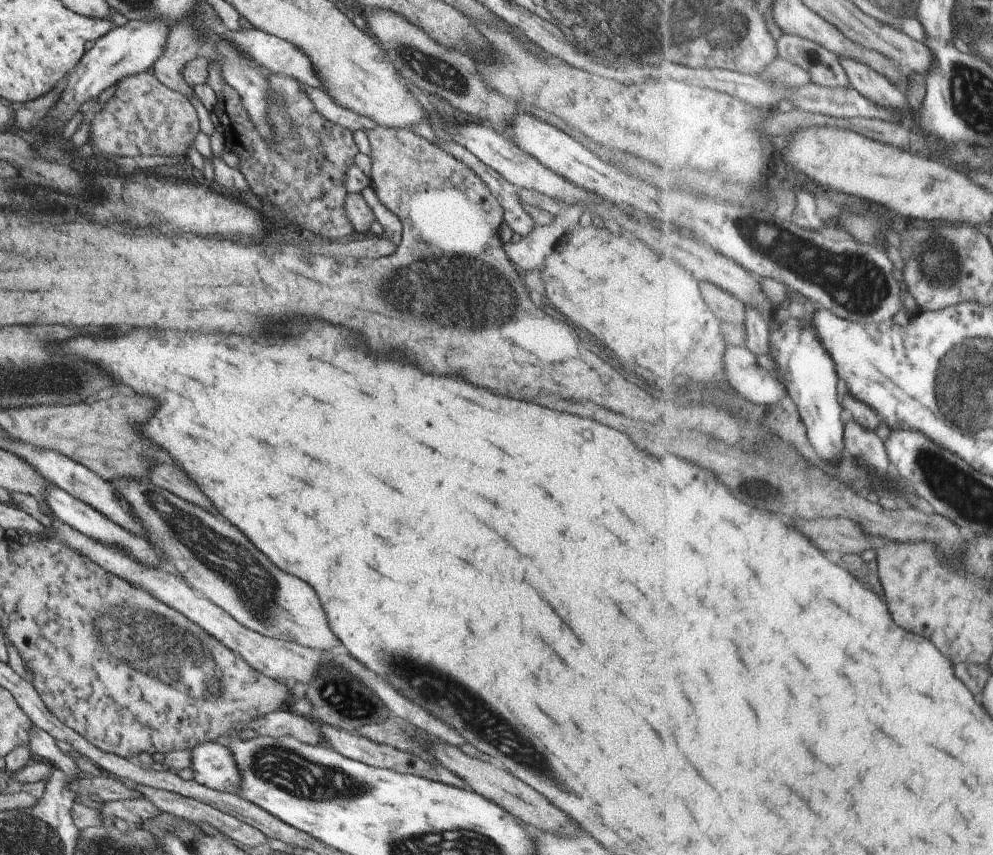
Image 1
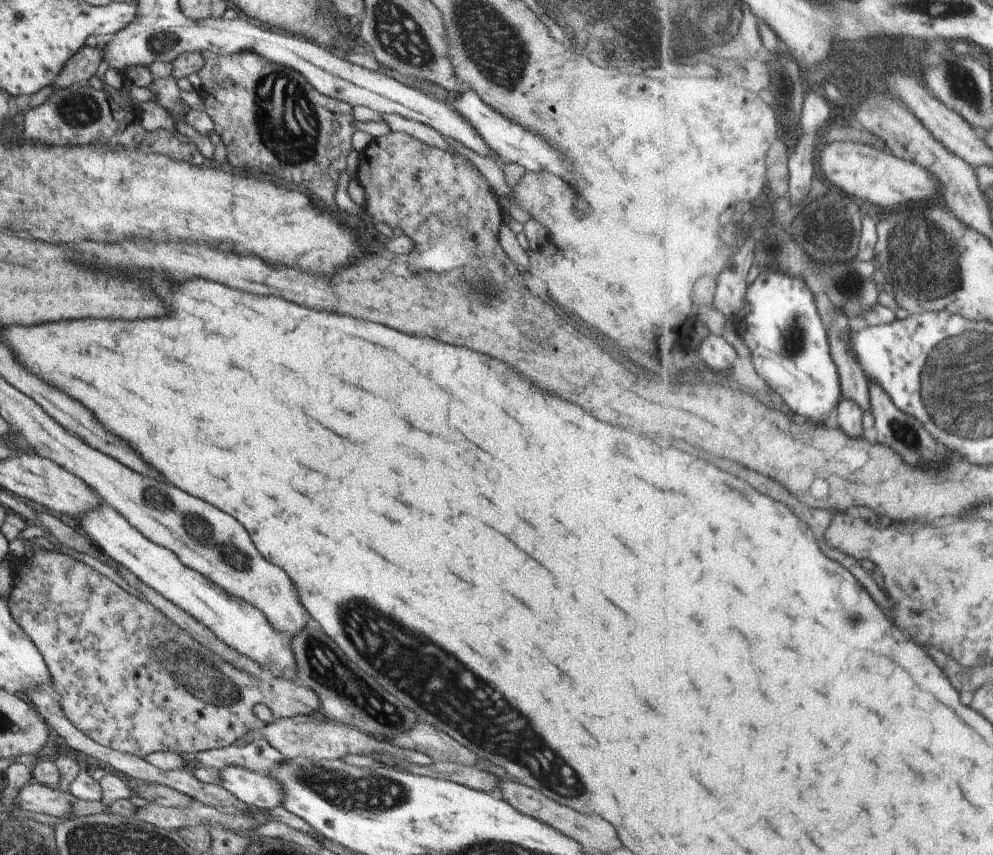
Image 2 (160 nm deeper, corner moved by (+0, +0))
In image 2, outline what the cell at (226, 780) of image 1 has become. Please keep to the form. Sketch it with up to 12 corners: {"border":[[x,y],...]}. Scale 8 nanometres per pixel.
{"border":[[219,769],[221,786],[243,804],[271,809],[283,789],[267,775]]}

